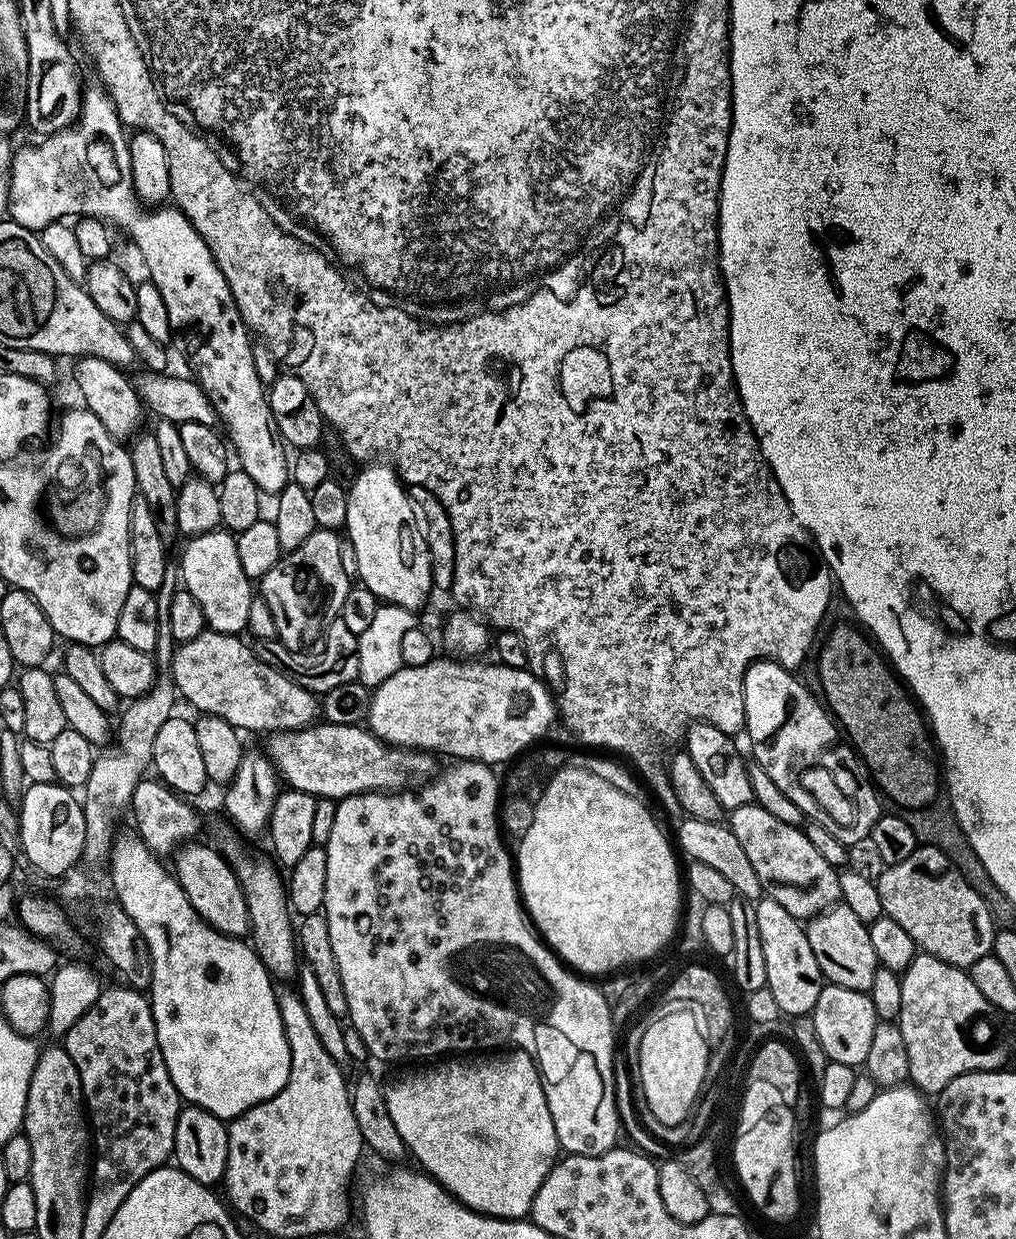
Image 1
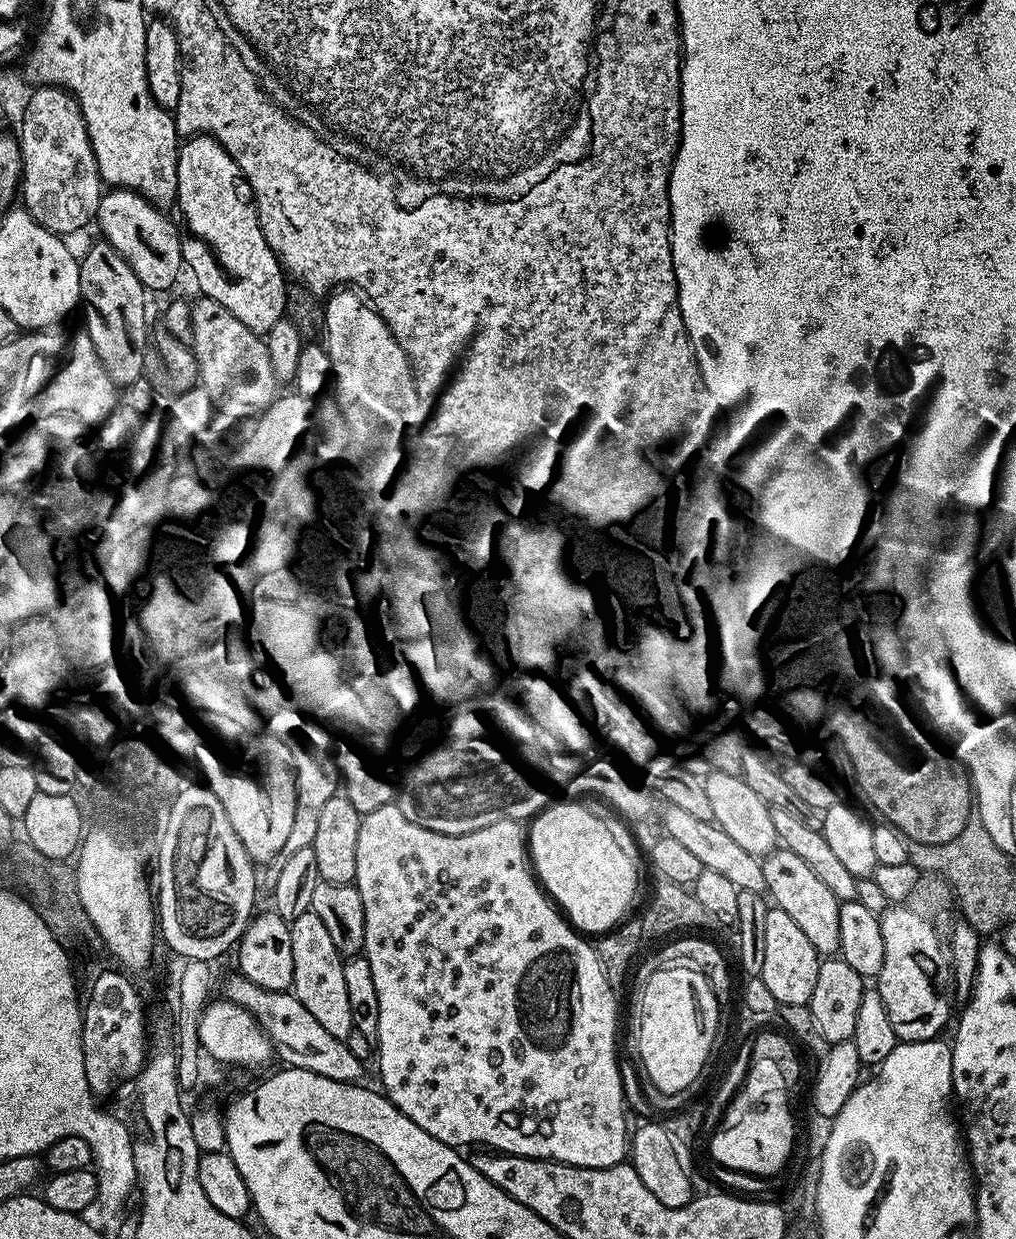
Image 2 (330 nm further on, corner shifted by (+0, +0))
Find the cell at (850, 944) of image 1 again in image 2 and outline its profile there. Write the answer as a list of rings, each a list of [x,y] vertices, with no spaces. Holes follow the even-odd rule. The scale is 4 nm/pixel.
[[[780,846],[769,856],[763,857],[762,878],[771,903],[786,910],[786,914],[794,918],[794,922],[802,929],[802,934],[810,938],[810,946],[814,946],[814,950],[820,953],[821,957],[835,957],[840,951],[838,910],[841,901],[837,900],[834,894],[830,894],[830,889],[814,875],[814,870],[810,870],[810,866],[806,866],[806,862],[798,858],[798,854]]]

